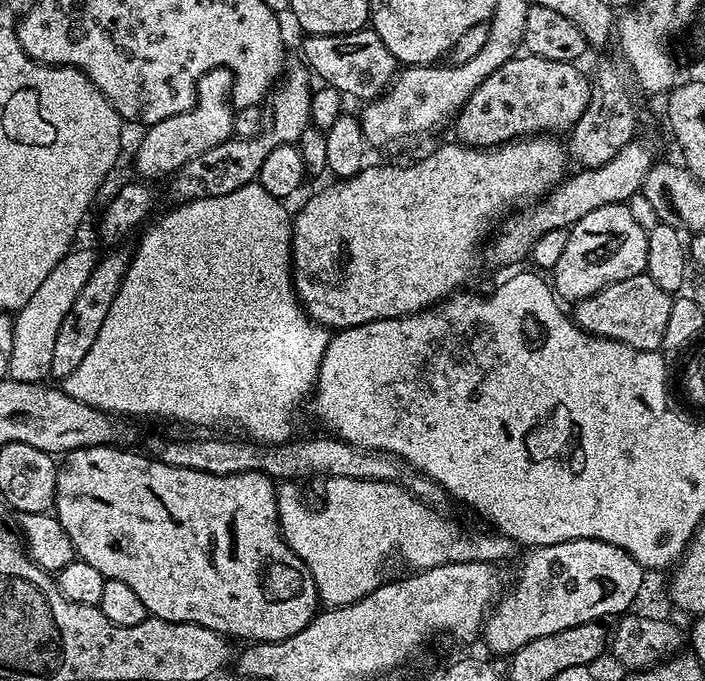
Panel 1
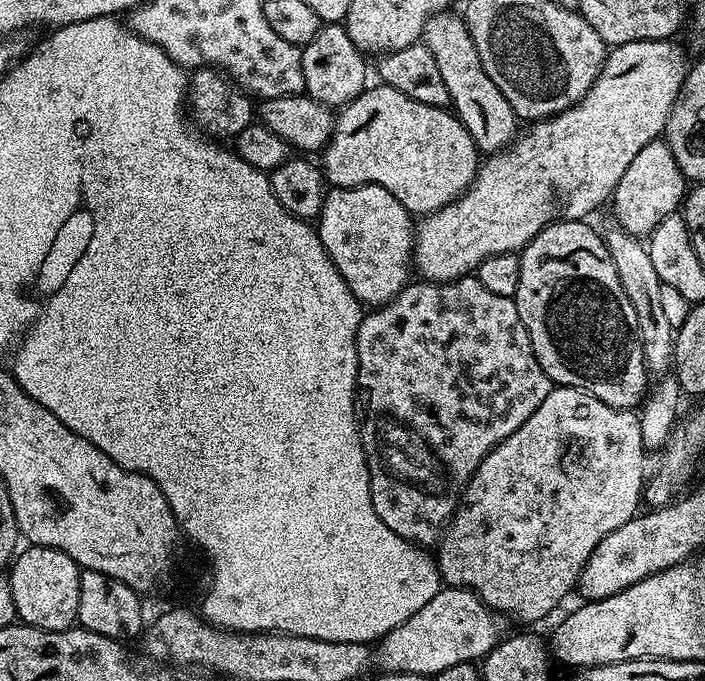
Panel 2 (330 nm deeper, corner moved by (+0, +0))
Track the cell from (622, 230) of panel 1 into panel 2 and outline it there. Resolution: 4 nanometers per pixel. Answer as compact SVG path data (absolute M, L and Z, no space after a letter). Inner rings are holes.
M663 139L652 140L642 150L638 150L634 162L626 166L626 174L612 191L610 209L616 215L615 223L625 228L632 236L647 238L670 213L683 205L686 195L686 181L678 162L674 162L674 154L668 149Z

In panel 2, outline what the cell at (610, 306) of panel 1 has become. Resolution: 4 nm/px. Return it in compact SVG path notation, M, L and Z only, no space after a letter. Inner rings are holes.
M560 220L543 228L519 257L516 309L526 334L530 334L534 354L553 385L580 388L611 408L635 409L649 391L650 373L644 366L642 342L636 333L634 306L618 282L618 270L614 270L614 258L606 250L603 235L584 220Z

